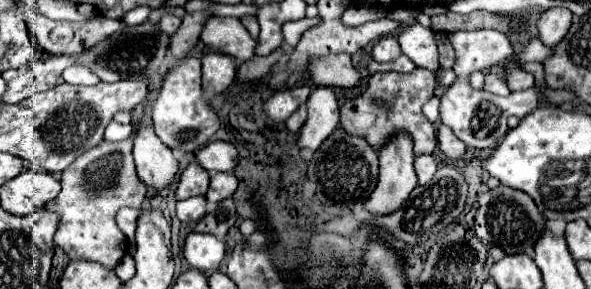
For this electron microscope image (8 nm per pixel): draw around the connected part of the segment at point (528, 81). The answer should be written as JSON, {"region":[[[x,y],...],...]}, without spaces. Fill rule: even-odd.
{"region":[[[512,65],[506,71],[506,85],[510,91],[522,91],[522,89],[534,87],[534,77],[526,73],[520,65]]]}

